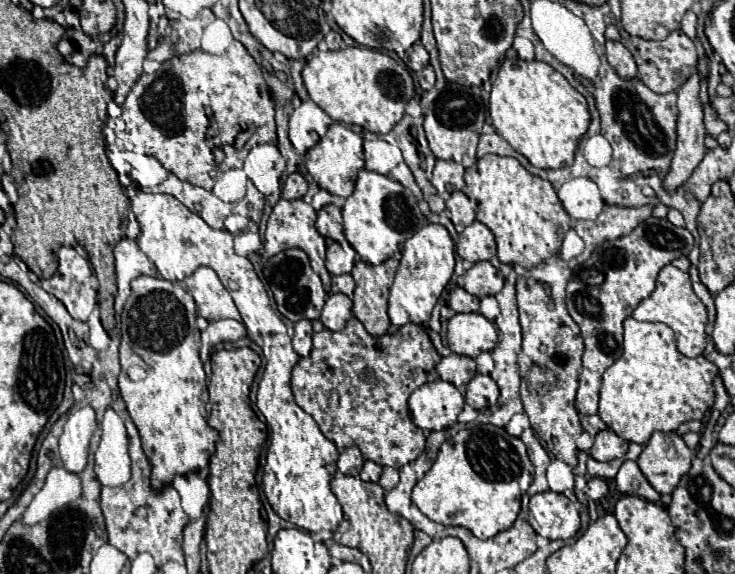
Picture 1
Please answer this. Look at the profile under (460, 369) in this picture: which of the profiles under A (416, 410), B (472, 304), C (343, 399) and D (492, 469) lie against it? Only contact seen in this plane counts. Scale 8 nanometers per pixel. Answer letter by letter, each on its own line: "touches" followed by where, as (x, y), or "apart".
A: touches (451, 383)
B: apart
C: touches (435, 368)
D: apart

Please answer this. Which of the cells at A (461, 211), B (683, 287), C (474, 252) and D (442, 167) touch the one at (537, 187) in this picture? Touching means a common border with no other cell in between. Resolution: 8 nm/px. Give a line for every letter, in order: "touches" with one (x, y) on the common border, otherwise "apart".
A: touches (471, 201)
B: apart
C: touches (491, 233)
D: touches (464, 180)

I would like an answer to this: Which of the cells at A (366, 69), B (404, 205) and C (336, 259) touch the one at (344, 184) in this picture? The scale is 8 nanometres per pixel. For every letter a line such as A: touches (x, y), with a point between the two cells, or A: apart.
A: touches (342, 122)
B: touches (355, 182)
C: apart

